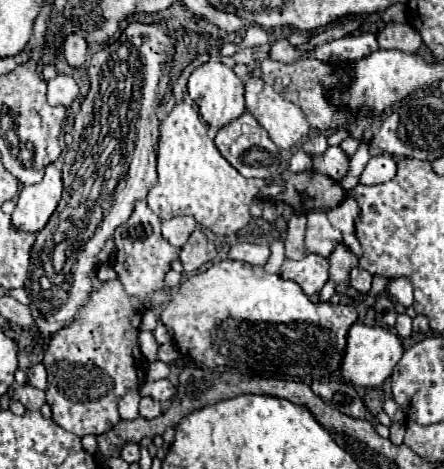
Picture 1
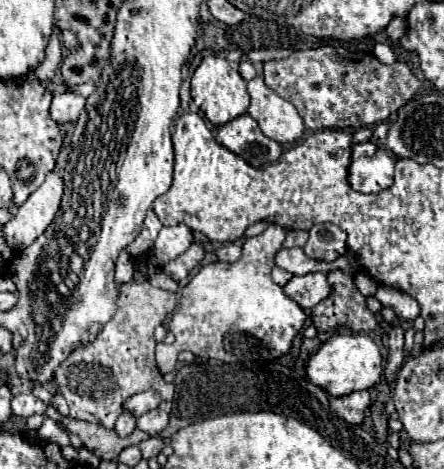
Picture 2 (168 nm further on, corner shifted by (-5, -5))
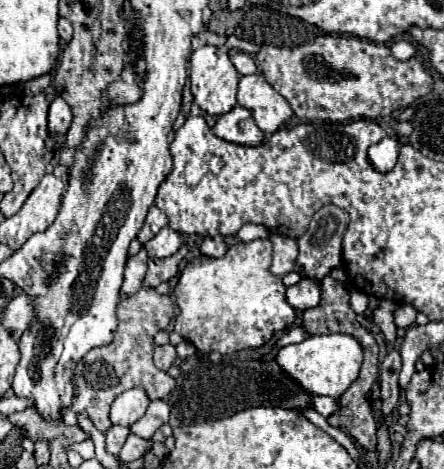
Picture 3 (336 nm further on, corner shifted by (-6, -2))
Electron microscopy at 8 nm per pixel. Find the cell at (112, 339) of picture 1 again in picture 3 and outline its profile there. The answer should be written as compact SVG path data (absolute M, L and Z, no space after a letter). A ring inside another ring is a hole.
M140 288L136 294L126 296L118 304L118 330L108 346L90 350L74 370L74 400L72 410L76 414L86 414L92 418L100 432L106 432L110 422L110 406L118 394L134 386L146 384L146 394L150 400L166 398L176 386L174 378L164 370L158 370L152 362L154 334L164 330L174 316L174 302L170 296L162 296L156 288Z

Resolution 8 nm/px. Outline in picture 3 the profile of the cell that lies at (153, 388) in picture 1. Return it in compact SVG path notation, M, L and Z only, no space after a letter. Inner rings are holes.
M132 388L132 390L126 390L122 392L114 404L112 404L112 410L110 410L110 420L114 424L122 424L122 426L132 426L138 418L144 416L146 408L150 404L150 398L146 394L144 388Z

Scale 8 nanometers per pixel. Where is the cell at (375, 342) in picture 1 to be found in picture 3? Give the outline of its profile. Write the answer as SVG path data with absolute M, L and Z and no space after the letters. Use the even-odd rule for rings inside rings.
M348 334L310 336L300 344L284 346L276 356L276 362L292 378L296 378L296 382L300 382L304 390L318 396L332 396L332 398L340 398L350 388L350 384L358 378L362 360L364 360L364 350L360 342Z

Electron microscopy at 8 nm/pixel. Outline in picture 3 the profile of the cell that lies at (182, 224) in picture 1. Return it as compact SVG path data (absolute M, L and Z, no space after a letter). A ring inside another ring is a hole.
M166 226L144 248L150 258L168 258L168 256L176 254L180 246L182 246L180 234L176 230L172 230L170 226Z

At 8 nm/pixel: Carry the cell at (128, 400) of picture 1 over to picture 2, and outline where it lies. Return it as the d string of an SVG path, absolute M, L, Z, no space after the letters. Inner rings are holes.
M121 413L119 415L119 419L117 419L117 423L115 423L115 433L119 435L119 437L127 437L127 435L131 435L135 431L135 417L131 415L131 413Z

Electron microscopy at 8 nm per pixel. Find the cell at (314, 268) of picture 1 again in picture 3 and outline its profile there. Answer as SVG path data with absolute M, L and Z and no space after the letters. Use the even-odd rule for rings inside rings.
M302 278L298 284L286 288L286 300L296 310L314 308L320 302L320 284L312 278Z

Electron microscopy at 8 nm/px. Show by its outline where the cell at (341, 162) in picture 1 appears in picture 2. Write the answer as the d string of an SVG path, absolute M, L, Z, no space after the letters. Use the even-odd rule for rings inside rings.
M355 143L351 165L349 165L349 183L355 191L361 193L379 193L393 185L395 157L391 157L377 143Z

